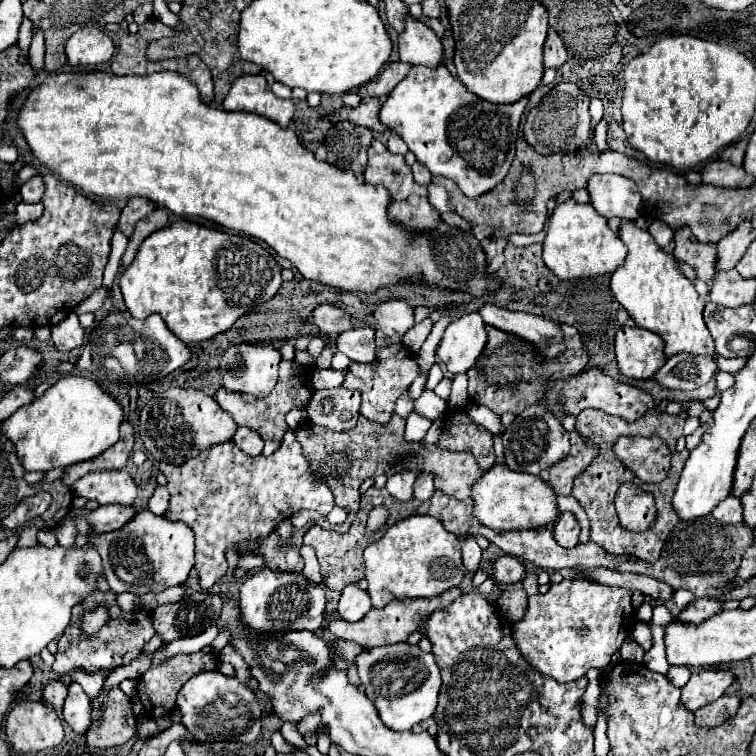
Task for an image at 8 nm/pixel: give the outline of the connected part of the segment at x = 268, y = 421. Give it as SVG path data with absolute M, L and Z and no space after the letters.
M281 361L281 369L279 369L279 381L275 385L275 389L263 397L263 399L255 399L251 395L243 395L243 393L233 393L233 391L227 391L223 387L217 389L217 393L213 395L213 399L235 419L237 425L245 425L253 431L257 431L263 439L279 439L283 437L283 431L287 429L287 423L285 423L285 413L293 407L301 407L301 405L307 405L311 393L313 393L313 387L311 387L311 381L309 381L309 375L311 375L311 369L305 369L305 379L303 379L303 367L299 367L299 373L297 375L291 375L291 363L289 361Z

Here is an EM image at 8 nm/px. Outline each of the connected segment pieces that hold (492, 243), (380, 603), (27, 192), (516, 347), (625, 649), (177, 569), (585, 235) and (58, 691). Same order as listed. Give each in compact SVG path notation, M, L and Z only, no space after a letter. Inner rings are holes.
M485 239L481 241L481 249L487 255L487 261L491 261L495 257L495 253L501 253L505 249L507 241L505 239Z
M411 515L407 519L397 521L385 531L381 539L367 545L363 557L365 557L365 579L369 583L367 591L371 595L373 607L385 607L393 599L405 599L405 597L435 597L459 585L463 579L459 537L445 531L445 527L431 515Z
M35 175L27 183L23 183L19 187L19 195L21 195L23 203L39 203L41 197L43 197L43 179L41 179L41 175Z
M485 325L487 329L487 345L475 365L467 371L469 377L469 397L473 397L473 403L487 405L495 415L503 413L519 413L541 399L543 387L541 383L545 379L565 379L571 375L577 375L587 365L587 351L581 343L581 337L575 327L571 325L559 325L565 337L565 351L555 359L541 359L539 353L535 353L535 347L531 343L525 343L525 339L495 329L491 325Z
M625 641L621 647L621 659L623 661L631 661L631 663L643 663L643 647L639 647L639 643L635 641Z
M141 509L119 531L89 535L89 543L99 551L103 561L103 575L113 591L131 591L143 595L149 591L157 593L167 587L181 585L195 563L191 527L179 521L167 521L147 509ZM145 561L151 571L145 571Z
M569 199L555 207L543 241L543 261L560 280L613 273L625 261L625 255L627 247L619 235L609 229L607 219L601 217L589 203L575 203Z
M55 679L55 681L45 683L43 699L45 699L47 703L51 703L57 711L61 711L63 701L65 701L65 697L67 697L67 691L69 691L69 685L67 685L67 683L63 683L61 679Z

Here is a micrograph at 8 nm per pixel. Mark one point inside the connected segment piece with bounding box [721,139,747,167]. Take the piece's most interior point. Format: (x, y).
(735, 153)

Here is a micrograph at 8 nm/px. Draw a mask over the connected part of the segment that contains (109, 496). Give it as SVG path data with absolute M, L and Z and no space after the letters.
M97 471L87 473L75 487L71 487L75 495L85 499L93 499L99 505L131 505L137 495L137 485L127 471Z

